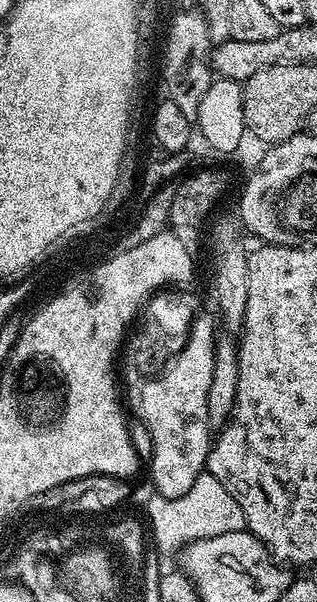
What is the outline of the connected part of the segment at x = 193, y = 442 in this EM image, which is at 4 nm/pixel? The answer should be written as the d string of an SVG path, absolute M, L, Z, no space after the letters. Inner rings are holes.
M203 313L196 317L191 324L189 344L186 345L183 358L172 367L172 372L163 382L156 382L155 386L143 390L141 422L147 425L147 434L151 437L151 482L155 485L154 493L165 498L185 496L185 492L193 488L193 480L204 473L207 453L213 445L213 427L207 420L217 333L217 322L212 318Z

